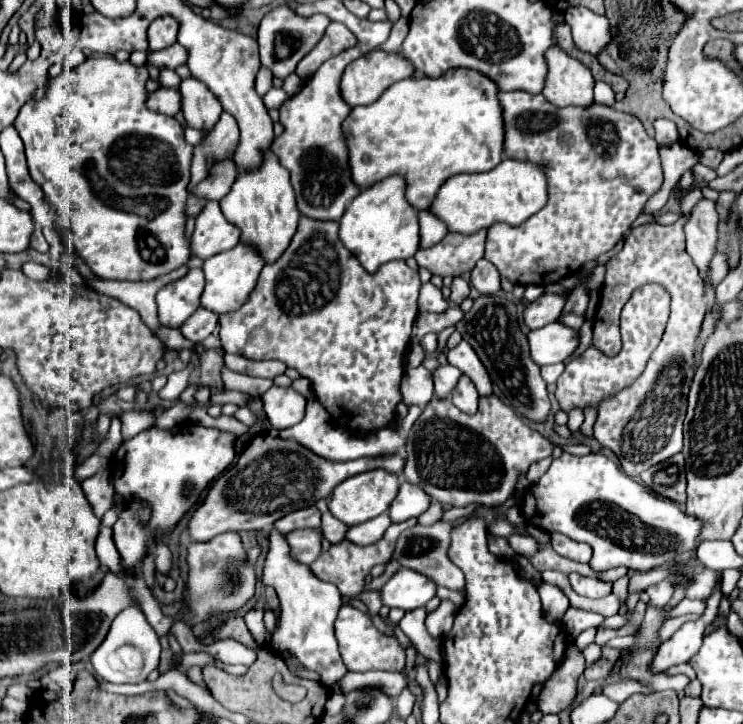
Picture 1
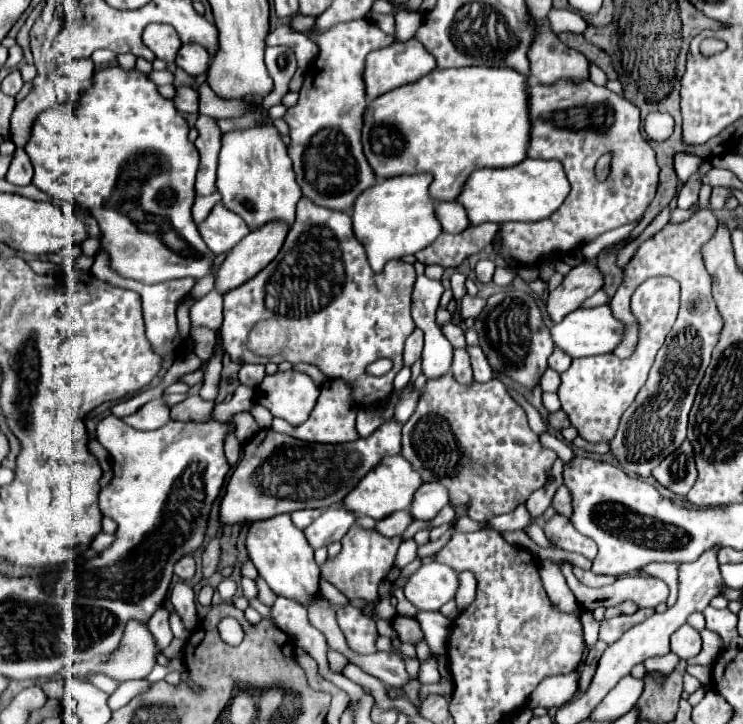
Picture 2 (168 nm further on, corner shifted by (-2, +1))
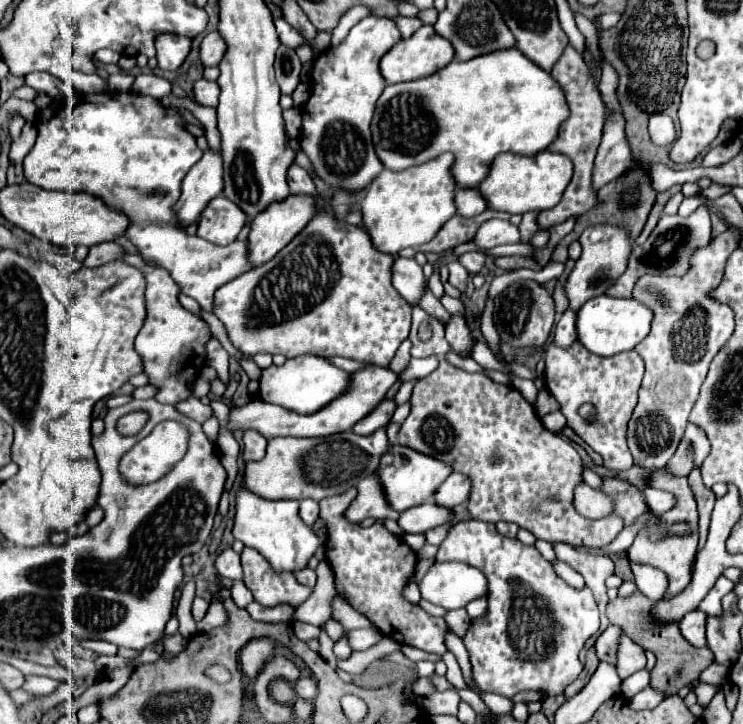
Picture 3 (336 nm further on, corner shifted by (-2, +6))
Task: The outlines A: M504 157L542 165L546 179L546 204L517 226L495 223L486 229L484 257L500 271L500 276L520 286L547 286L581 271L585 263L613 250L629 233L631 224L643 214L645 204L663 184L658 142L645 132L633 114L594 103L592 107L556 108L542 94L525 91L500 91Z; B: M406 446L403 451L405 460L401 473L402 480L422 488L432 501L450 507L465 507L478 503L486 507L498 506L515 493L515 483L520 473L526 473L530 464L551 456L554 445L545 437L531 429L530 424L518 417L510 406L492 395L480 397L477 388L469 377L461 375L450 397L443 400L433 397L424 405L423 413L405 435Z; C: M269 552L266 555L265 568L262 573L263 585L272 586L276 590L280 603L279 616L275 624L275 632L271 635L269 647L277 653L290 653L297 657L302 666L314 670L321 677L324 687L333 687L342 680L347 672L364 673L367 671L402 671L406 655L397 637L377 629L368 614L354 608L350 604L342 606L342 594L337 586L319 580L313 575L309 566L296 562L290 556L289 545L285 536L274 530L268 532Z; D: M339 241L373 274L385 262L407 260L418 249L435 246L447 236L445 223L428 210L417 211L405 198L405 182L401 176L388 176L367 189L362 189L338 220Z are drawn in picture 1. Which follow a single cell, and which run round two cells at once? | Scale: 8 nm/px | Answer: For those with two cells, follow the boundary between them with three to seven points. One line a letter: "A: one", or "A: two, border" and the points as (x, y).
A: one
B: two, border (450, 397), (450, 400), (459, 409), (469, 415), (476, 411), (480, 397)
C: two, border (342, 607), (338, 610), (333, 622), (333, 632), (342, 661), (350, 670)
D: two, border (418, 211), (419, 230), (419, 248)

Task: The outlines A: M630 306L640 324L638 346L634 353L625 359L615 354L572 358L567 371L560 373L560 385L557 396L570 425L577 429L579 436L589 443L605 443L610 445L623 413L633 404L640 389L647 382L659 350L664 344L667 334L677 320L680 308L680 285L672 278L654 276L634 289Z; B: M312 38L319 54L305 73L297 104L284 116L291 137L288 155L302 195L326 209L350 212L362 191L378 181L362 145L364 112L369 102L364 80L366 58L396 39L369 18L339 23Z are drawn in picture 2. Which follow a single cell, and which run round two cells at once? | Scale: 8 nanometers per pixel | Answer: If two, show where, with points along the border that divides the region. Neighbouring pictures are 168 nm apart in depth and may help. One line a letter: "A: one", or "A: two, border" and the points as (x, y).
A: one
B: one

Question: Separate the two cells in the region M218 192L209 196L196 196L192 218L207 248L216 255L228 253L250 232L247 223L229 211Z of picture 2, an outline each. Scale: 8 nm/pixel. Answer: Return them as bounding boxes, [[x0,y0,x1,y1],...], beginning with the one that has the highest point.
[[192,192,221,225],[198,203,250,255]]

